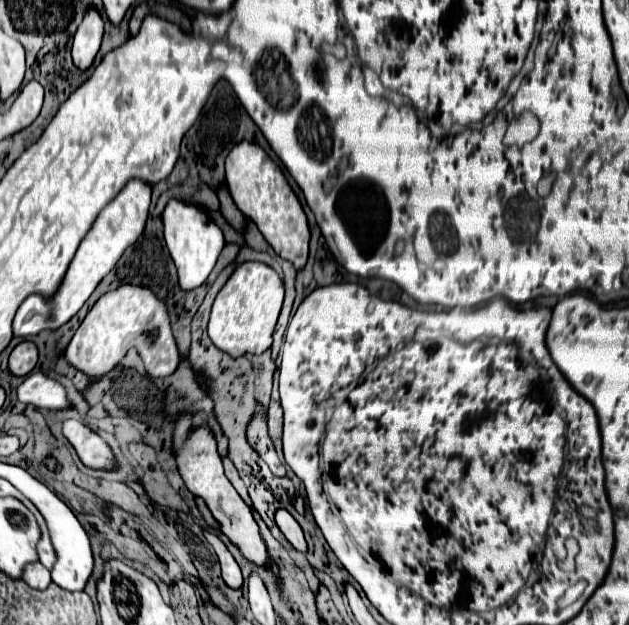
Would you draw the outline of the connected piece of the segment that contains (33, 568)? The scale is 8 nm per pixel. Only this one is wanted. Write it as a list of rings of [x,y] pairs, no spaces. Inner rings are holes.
[[[31,562],[31,564],[27,564],[21,578],[23,578],[31,588],[37,588],[37,590],[43,590],[43,588],[47,588],[47,584],[51,584],[49,570],[47,570],[41,562]]]

